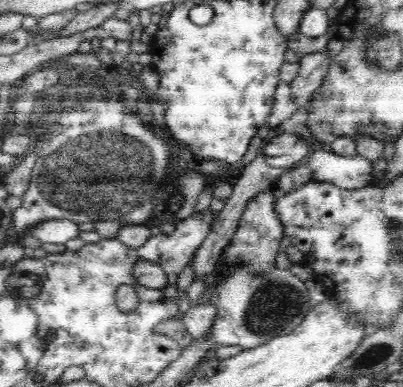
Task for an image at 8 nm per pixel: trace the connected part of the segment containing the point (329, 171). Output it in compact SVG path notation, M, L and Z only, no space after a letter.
M324 150L311 151L309 157L304 163L312 171L313 178L320 182L330 182L340 189L360 189L364 185L370 184L375 177L380 176L374 173L371 162L362 156L341 156L334 152L325 152Z

